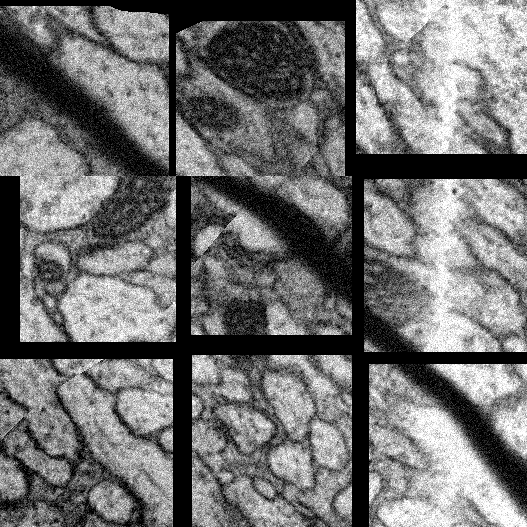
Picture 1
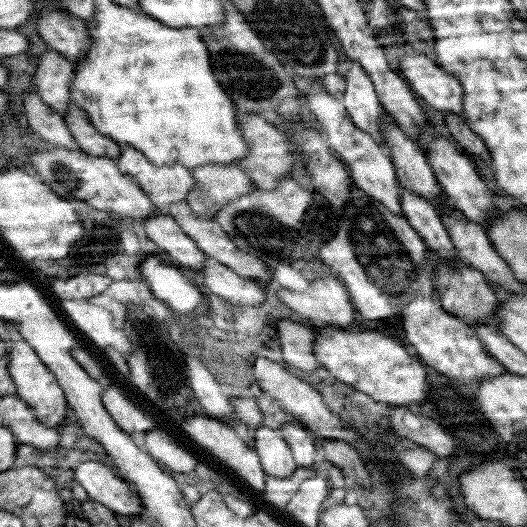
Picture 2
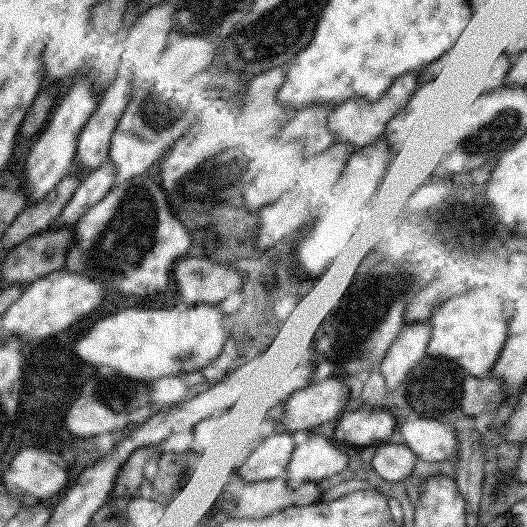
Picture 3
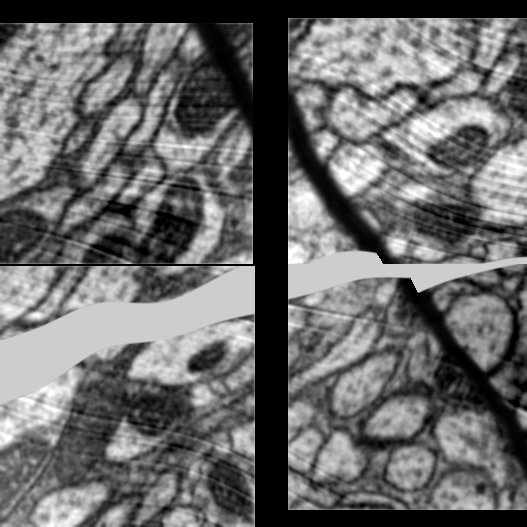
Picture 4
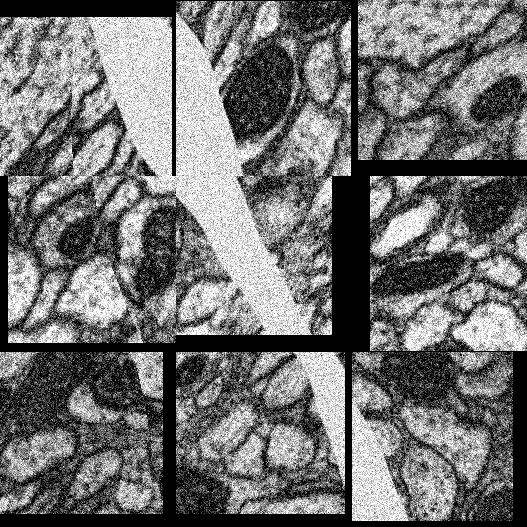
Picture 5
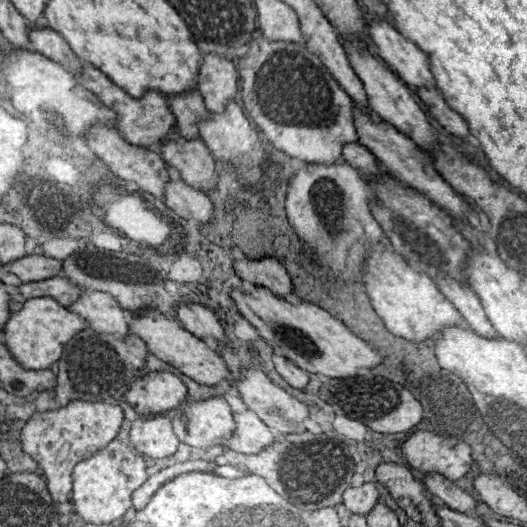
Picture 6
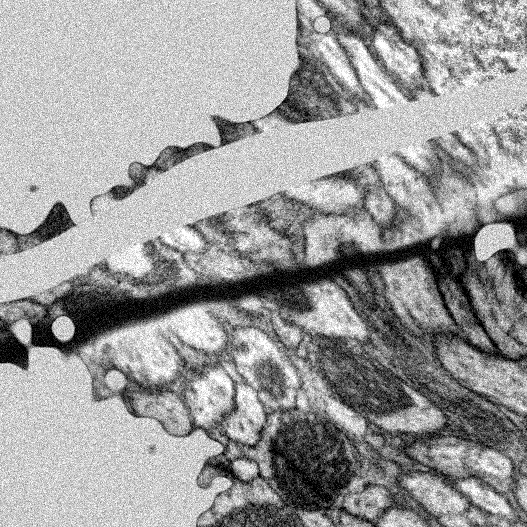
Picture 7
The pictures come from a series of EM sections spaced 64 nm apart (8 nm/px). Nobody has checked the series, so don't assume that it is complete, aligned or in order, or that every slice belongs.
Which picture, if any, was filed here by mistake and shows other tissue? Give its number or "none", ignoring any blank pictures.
none

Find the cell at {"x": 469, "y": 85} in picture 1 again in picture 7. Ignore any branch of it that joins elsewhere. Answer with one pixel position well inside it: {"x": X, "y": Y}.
{"x": 401, "y": 60}

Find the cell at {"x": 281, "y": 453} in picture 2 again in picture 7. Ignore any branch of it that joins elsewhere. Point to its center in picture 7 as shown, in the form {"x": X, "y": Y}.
{"x": 250, "y": 414}

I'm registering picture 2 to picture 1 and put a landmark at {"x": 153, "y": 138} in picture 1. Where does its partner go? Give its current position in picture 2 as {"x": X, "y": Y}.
{"x": 188, "y": 123}

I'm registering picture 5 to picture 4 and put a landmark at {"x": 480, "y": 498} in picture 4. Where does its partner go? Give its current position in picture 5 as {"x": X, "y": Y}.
{"x": 443, "y": 478}

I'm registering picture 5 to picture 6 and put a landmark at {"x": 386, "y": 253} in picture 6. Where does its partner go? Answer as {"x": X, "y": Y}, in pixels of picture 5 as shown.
{"x": 122, "y": 274}

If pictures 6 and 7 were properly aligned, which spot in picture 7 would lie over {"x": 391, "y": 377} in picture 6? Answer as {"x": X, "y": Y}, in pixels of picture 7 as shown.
{"x": 397, "y": 373}

